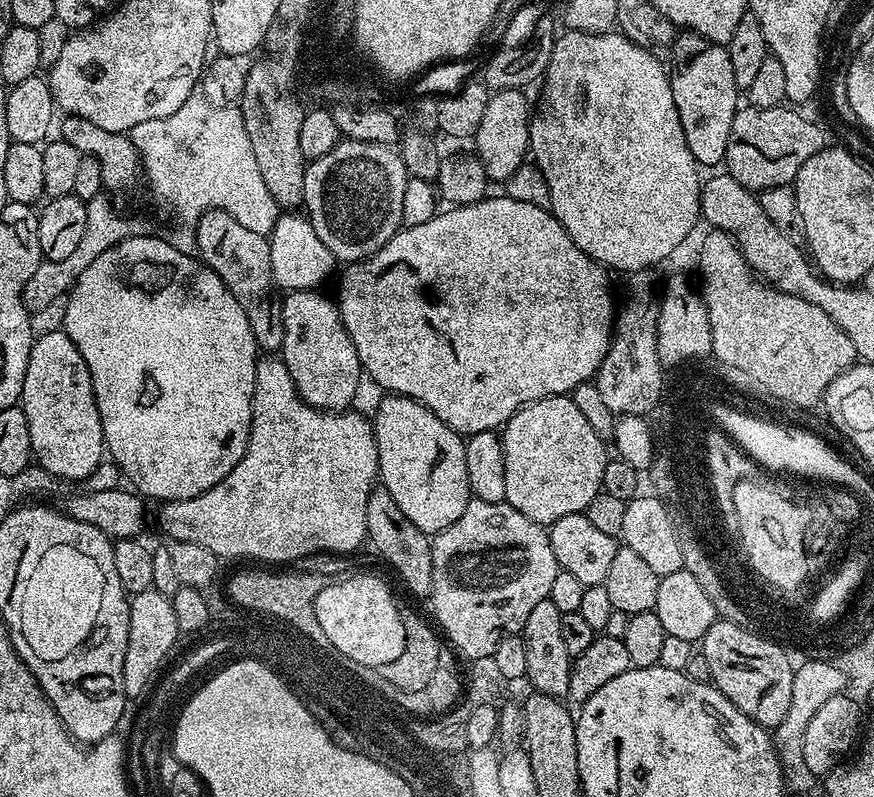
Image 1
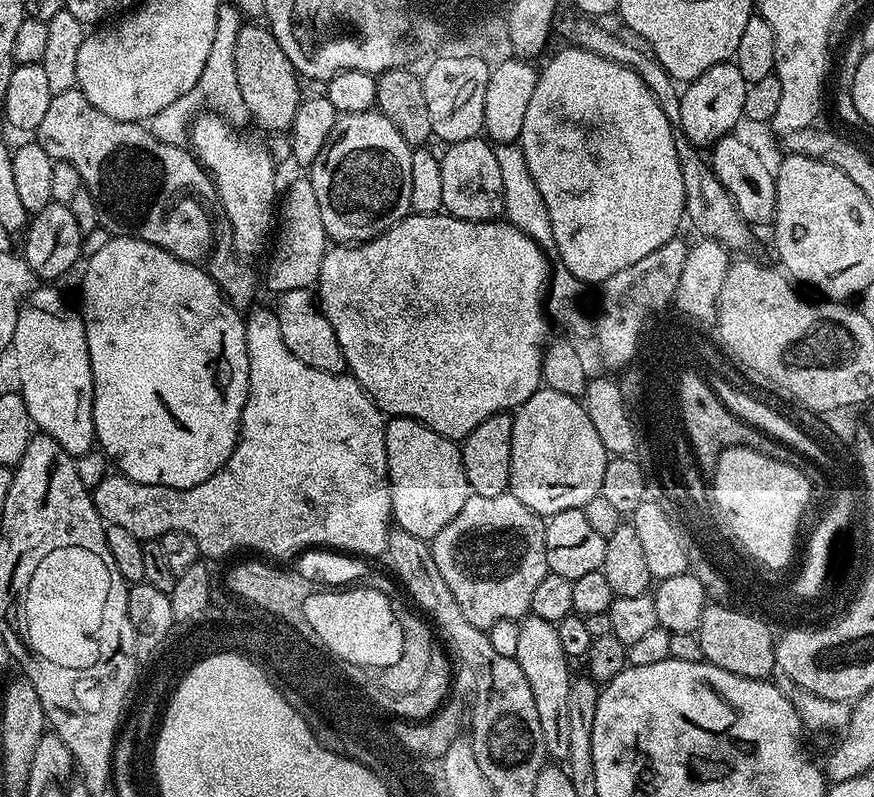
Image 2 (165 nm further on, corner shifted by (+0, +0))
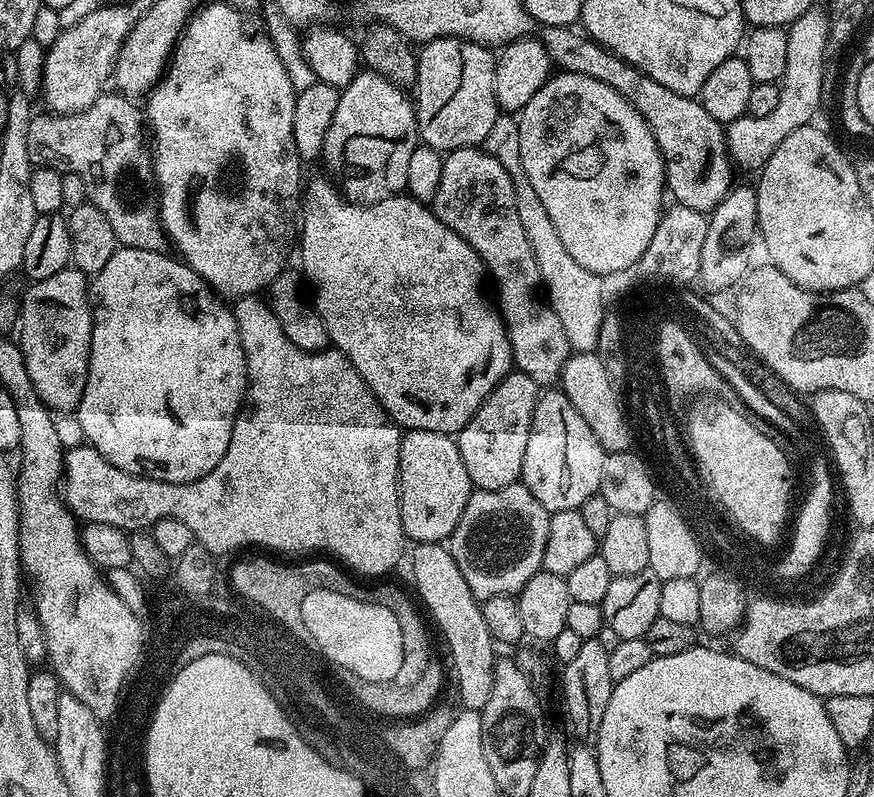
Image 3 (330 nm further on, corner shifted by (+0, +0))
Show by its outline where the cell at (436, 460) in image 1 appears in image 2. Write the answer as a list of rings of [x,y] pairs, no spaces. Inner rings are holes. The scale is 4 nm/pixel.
[[[393,416],[385,423],[386,458],[388,459],[388,489],[392,499],[392,520],[395,527],[402,528],[418,538],[431,541],[437,536],[466,506],[470,495],[468,479],[464,473],[464,463],[460,457],[461,445],[455,440],[447,440],[433,428],[428,428],[420,420],[412,420],[409,416]]]

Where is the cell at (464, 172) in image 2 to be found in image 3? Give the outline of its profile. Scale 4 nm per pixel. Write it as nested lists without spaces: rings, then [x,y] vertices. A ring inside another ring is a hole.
[[[483,147],[455,148],[444,156],[442,182],[438,182],[438,194],[432,199],[430,207],[432,213],[443,224],[450,226],[454,234],[458,234],[480,255],[480,261],[484,264],[491,283],[492,280],[496,283],[496,296],[500,299],[498,311],[503,319],[504,328],[508,331],[513,365],[530,378],[534,378],[538,385],[555,385],[573,350],[570,338],[566,338],[566,330],[562,330],[562,322],[558,322],[558,314],[554,314],[554,310],[542,295],[538,258],[534,258],[530,238],[526,238],[526,230],[518,218],[514,182],[510,174],[506,174],[506,166],[502,166],[498,158],[485,152]]]

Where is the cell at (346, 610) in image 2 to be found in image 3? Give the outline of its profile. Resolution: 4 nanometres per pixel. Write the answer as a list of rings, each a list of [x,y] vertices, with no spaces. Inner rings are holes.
[[[318,589],[302,598],[301,610],[310,638],[314,638],[331,664],[375,684],[387,684],[398,674],[402,666],[402,626],[398,626],[398,618],[384,604],[362,602],[334,590]]]

